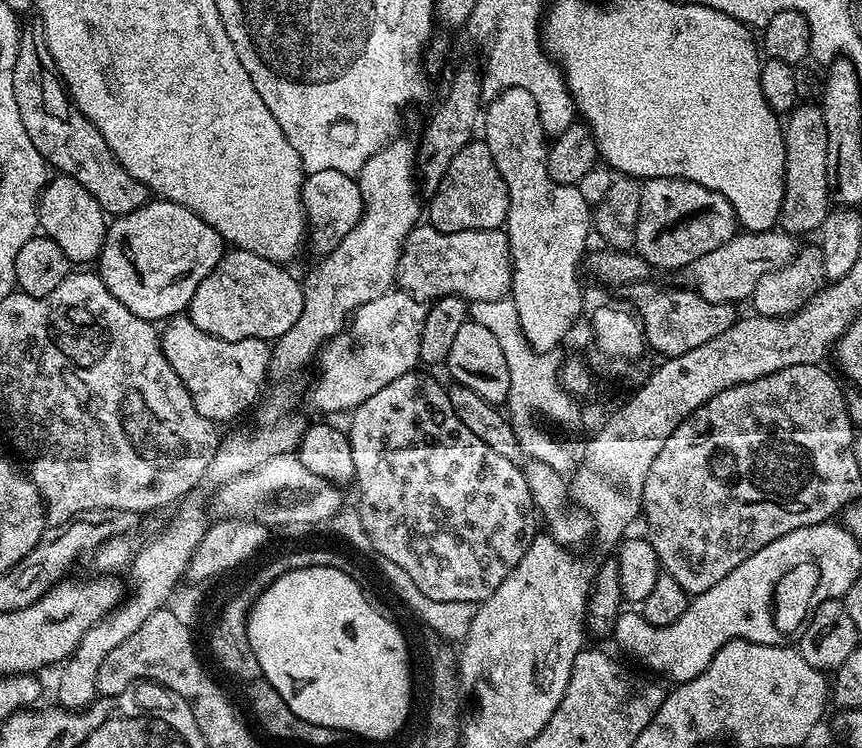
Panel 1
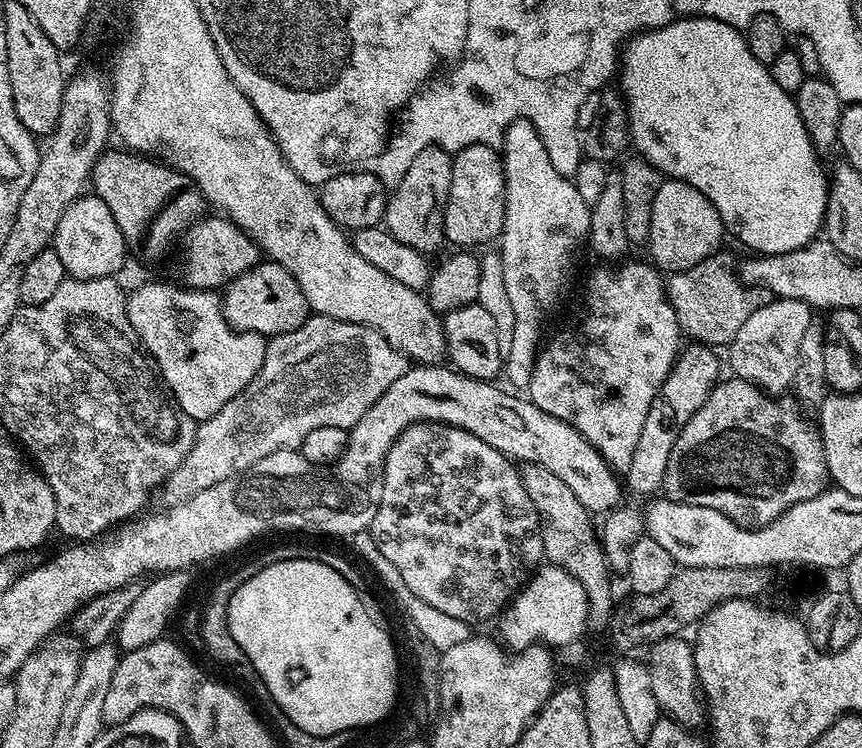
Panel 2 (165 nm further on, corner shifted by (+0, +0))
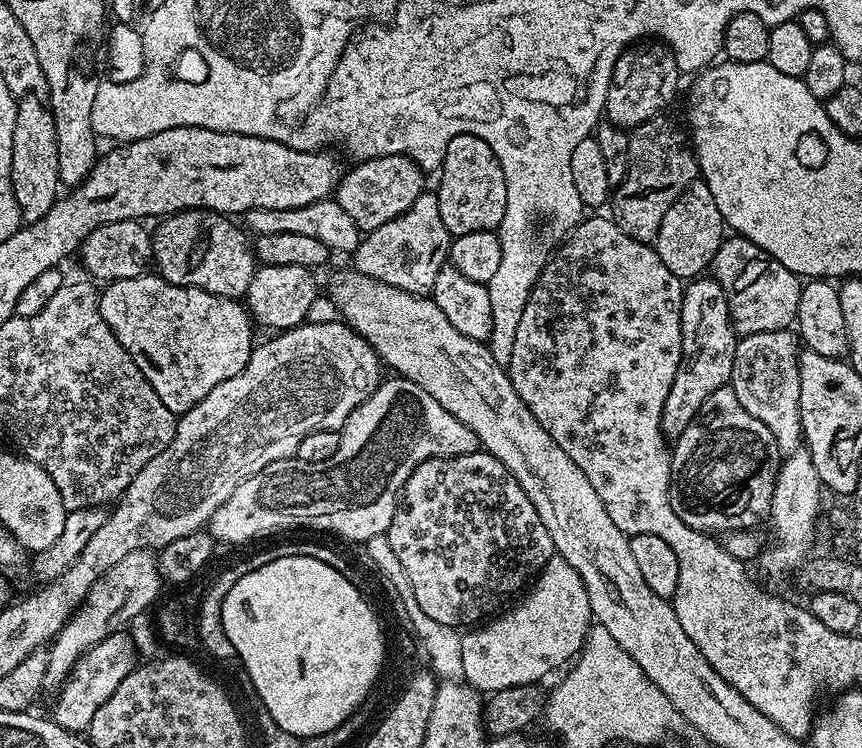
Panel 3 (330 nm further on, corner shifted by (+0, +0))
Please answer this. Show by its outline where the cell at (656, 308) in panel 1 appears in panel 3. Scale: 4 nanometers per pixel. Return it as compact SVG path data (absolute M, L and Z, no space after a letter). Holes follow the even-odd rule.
M729 235L720 243L710 265L711 275L722 286L730 306L732 329L737 337L763 332L783 332L796 322L802 287L801 277L786 270L778 258L754 246L745 236Z

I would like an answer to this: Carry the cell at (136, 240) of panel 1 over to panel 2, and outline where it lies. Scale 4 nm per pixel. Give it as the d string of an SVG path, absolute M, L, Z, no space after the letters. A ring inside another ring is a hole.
M208 214L191 224L182 237L184 244L184 280L192 290L220 290L261 263L262 253L233 220L220 214Z

